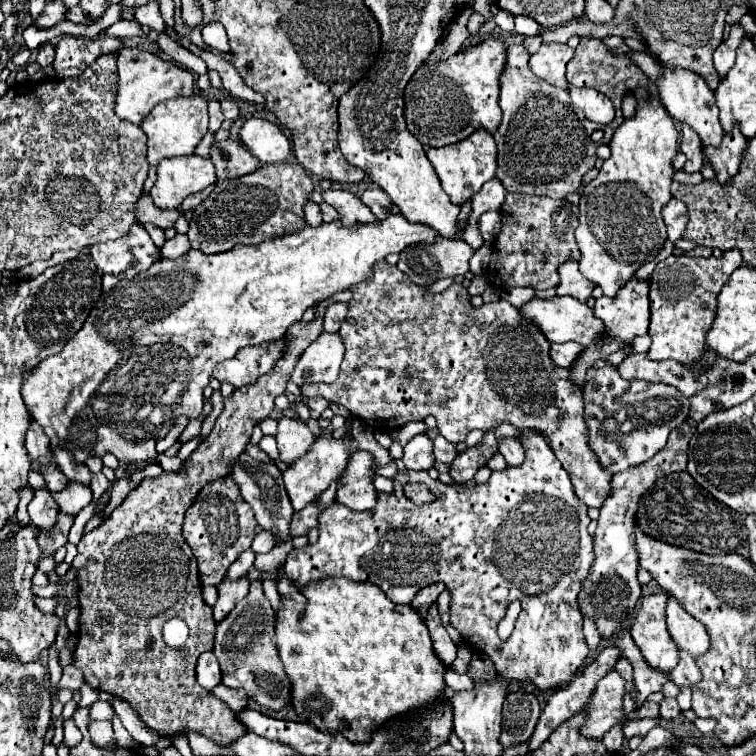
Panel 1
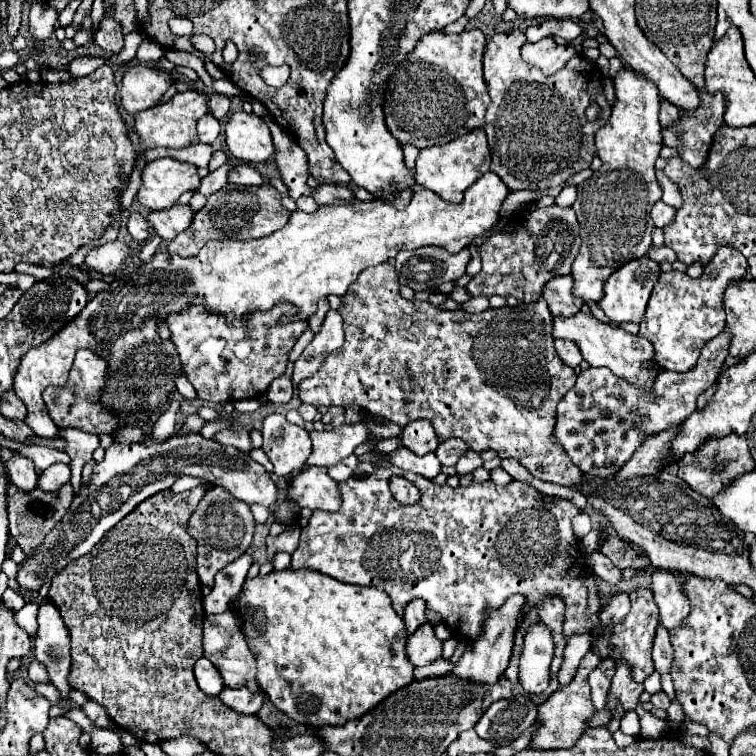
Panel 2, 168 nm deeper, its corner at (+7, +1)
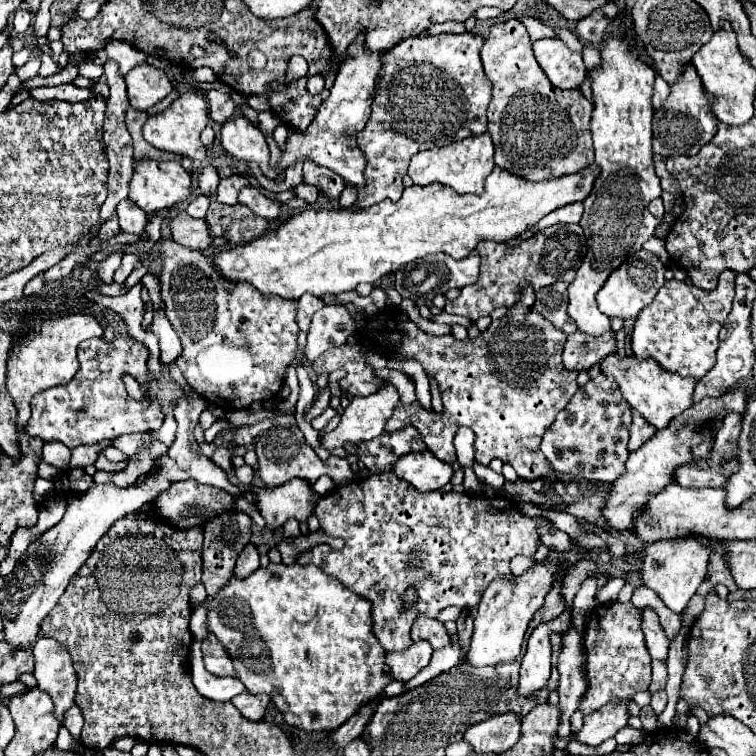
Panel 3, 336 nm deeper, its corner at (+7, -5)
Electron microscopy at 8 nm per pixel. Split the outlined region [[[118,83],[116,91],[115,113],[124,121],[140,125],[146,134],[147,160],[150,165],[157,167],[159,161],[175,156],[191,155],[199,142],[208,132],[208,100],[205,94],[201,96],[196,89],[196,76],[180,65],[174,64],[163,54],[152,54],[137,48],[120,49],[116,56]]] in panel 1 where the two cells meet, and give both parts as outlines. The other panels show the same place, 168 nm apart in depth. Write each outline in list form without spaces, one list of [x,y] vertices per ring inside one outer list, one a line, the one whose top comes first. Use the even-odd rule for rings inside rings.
[[[137,48],[120,49],[116,56],[118,83],[115,113],[124,121],[141,125],[149,111],[160,102],[196,94],[196,76],[180,65],[174,64],[163,54],[152,54]]]
[[[198,92],[192,96],[177,97],[160,102],[149,111],[141,121],[141,129],[146,134],[147,160],[150,165],[157,167],[159,161],[175,156],[191,155],[199,142],[208,132],[208,100],[205,94]]]

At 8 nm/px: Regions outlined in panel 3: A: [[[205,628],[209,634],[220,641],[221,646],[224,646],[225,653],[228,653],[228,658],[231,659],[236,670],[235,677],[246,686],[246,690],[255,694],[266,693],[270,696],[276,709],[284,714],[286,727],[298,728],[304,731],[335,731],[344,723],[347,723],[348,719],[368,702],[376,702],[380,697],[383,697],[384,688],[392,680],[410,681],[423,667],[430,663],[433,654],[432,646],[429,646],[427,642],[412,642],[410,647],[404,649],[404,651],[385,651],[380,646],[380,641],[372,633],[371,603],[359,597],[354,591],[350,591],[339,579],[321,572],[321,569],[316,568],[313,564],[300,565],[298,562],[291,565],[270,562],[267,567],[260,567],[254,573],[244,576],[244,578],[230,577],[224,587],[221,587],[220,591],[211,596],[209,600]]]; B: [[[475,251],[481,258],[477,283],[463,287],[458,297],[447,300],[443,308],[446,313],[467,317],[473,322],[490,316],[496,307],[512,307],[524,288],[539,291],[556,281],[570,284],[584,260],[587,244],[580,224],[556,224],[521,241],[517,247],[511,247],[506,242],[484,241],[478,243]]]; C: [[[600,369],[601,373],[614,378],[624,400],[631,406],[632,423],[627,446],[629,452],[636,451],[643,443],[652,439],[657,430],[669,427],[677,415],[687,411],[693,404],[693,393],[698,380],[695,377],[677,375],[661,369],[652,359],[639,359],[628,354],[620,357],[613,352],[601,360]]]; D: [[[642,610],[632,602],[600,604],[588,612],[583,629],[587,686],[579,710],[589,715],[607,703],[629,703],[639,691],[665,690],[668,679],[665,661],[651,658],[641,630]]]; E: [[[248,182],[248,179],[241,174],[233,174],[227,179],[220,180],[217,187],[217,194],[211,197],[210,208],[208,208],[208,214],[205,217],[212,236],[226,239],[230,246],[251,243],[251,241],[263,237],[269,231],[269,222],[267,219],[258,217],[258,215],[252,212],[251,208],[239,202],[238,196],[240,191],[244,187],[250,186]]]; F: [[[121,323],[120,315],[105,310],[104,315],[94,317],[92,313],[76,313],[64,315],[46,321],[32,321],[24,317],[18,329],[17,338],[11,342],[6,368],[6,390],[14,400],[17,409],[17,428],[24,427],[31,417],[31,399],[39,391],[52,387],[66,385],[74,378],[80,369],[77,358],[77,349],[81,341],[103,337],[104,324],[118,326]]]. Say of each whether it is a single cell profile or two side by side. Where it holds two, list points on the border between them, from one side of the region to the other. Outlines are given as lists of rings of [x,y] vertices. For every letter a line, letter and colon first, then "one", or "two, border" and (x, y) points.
A: two, border (387, 652), (384, 655), (384, 664), (388, 668), (388, 674), (392, 679)
B: one
C: two, border (631, 408), (637, 410), (657, 429)
D: two, border (651, 658), (651, 677), (647, 690)
E: two, border (215, 196), (222, 203), (235, 204), (239, 202)
F: one

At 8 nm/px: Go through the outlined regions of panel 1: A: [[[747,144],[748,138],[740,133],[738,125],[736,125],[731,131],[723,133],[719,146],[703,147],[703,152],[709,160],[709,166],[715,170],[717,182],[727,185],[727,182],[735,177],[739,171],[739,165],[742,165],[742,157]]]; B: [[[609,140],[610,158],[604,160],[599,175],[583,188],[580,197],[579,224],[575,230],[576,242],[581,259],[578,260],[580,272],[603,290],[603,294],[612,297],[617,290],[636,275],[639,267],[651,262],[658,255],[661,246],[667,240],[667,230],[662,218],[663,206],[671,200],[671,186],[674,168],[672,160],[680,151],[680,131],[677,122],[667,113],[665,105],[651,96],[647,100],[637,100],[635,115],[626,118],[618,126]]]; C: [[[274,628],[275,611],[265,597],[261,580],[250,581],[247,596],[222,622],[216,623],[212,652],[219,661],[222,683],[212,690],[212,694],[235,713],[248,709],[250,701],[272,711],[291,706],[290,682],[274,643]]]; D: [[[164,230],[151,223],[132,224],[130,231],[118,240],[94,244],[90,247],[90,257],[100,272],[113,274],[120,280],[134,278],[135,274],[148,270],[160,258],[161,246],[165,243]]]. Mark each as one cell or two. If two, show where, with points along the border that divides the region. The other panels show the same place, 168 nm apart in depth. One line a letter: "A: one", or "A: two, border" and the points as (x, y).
A: one
B: one
C: two, border (222, 684), (240, 688), (250, 700)
D: two, border (142, 225), (150, 239), (160, 248)

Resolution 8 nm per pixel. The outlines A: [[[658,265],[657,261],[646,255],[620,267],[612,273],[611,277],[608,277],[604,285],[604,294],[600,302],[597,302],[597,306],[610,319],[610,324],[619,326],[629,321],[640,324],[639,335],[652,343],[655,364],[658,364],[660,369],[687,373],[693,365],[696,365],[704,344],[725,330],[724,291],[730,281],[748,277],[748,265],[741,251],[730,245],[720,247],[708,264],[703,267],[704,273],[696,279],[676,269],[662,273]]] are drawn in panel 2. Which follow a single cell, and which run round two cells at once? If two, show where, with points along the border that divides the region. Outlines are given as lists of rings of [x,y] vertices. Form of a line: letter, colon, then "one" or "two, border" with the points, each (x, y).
A: two, border (661, 272), (651, 289), (644, 314), (639, 321), (640, 323)

